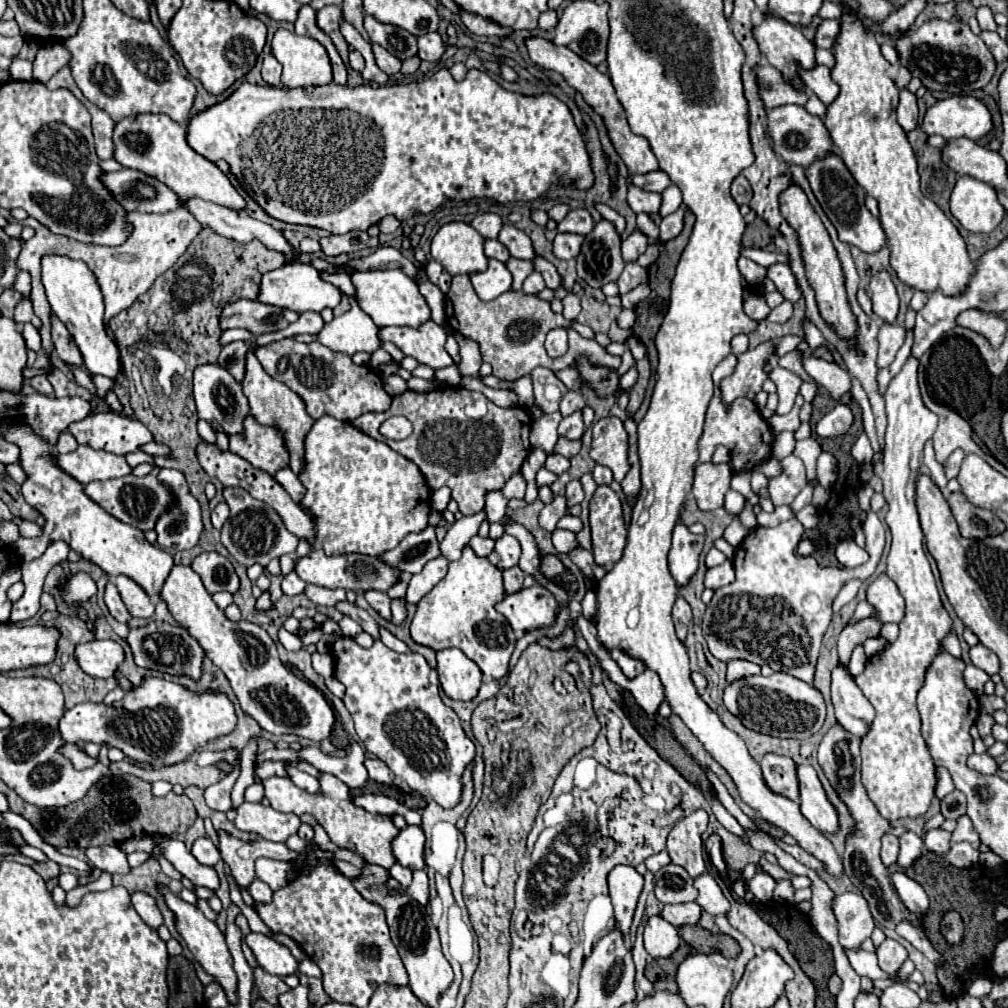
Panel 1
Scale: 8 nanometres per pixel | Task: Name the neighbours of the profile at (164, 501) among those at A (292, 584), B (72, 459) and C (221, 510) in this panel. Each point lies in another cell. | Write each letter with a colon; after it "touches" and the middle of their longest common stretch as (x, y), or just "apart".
A: apart
B: touches (106, 479)
C: apart

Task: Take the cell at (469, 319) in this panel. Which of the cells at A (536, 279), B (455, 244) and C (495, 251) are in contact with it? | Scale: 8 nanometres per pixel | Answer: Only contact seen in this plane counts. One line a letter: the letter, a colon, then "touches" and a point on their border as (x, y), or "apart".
A: touches (528, 293)
B: touches (460, 274)
C: apart

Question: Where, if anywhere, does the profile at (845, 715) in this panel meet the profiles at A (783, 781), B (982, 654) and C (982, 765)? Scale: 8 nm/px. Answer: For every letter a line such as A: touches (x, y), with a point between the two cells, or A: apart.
A: apart
B: apart
C: apart

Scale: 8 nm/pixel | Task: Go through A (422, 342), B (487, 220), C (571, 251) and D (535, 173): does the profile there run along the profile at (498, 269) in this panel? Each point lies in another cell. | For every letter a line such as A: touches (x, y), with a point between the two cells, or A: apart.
A: apart
B: apart
C: apart
D: apart

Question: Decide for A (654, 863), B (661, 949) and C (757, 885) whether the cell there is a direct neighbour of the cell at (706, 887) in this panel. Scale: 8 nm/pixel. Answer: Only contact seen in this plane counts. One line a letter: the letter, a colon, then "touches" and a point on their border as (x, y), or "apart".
A: apart
B: apart
C: apart

